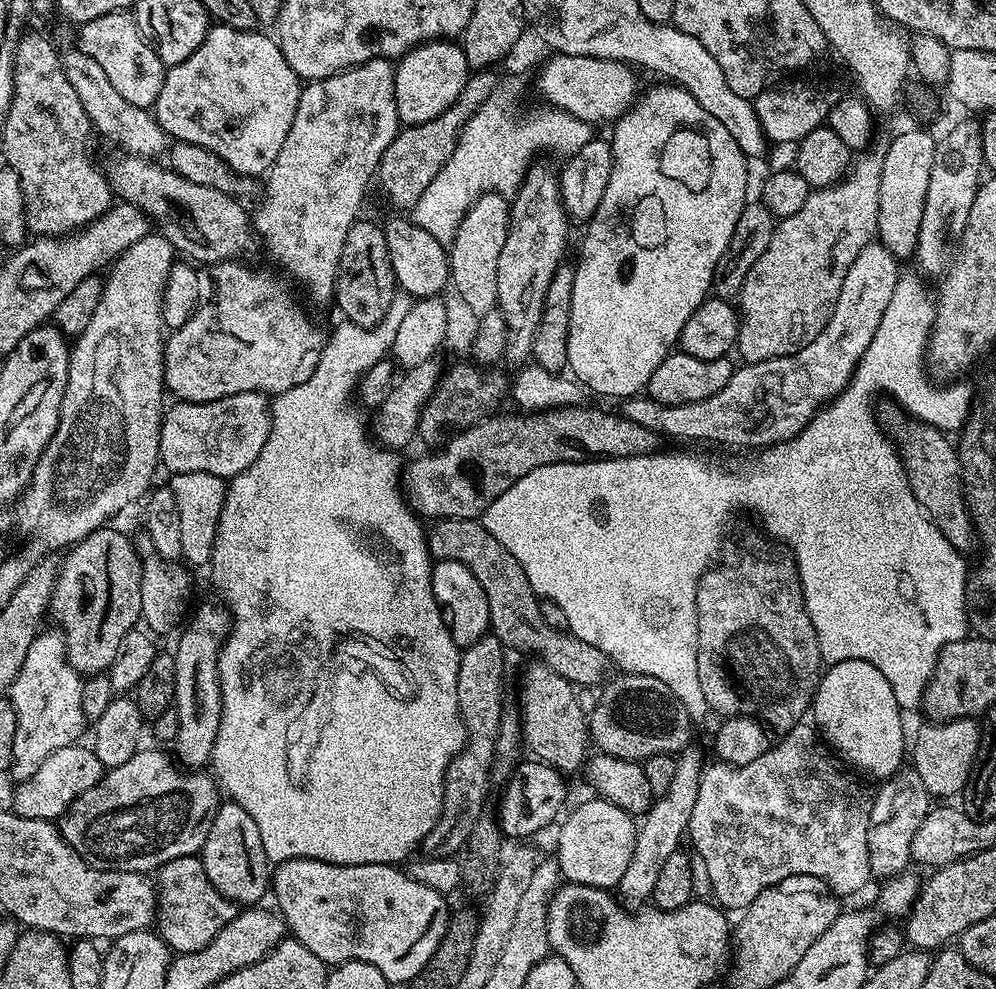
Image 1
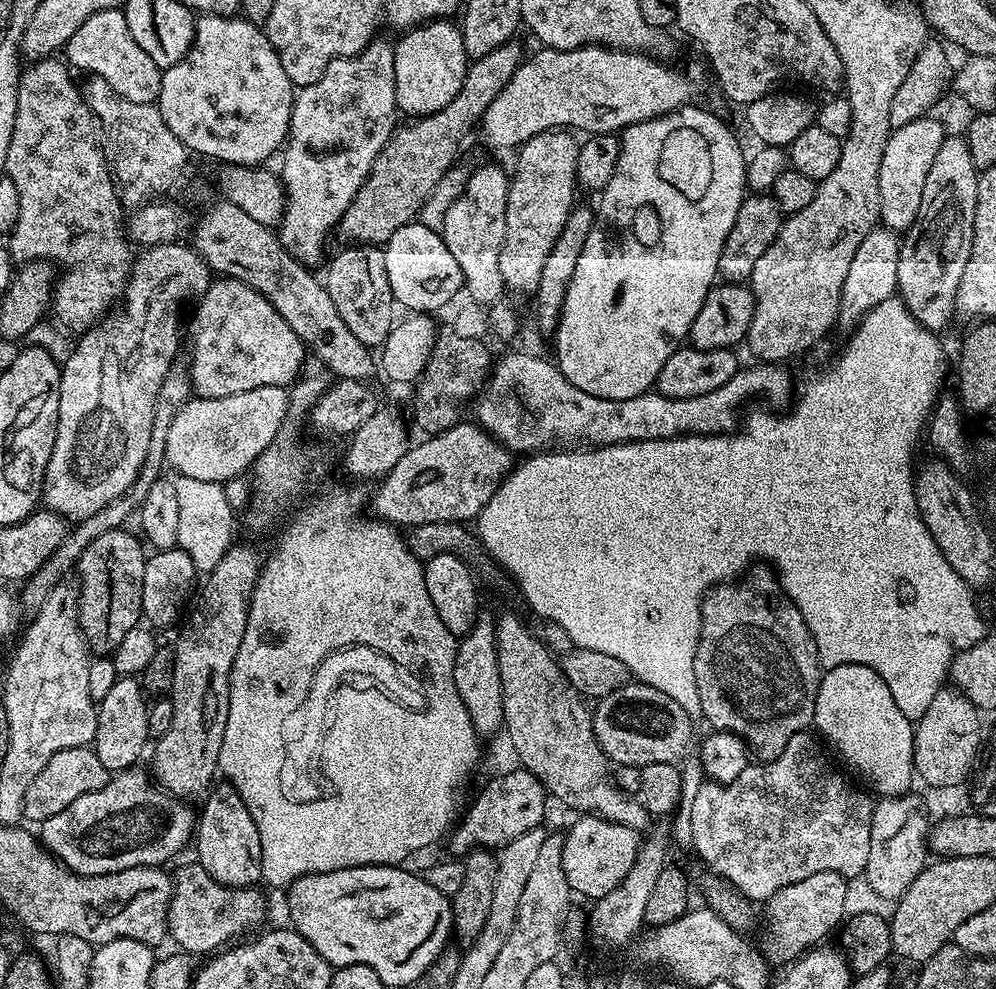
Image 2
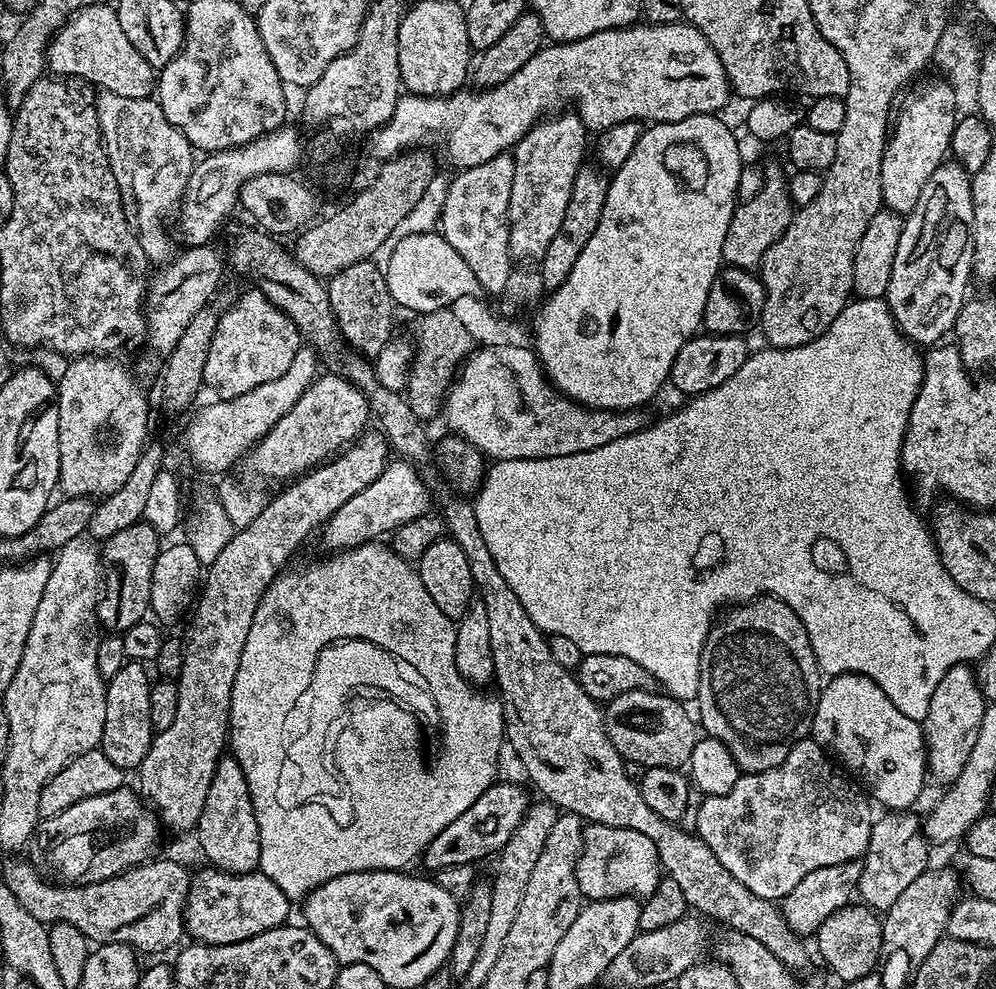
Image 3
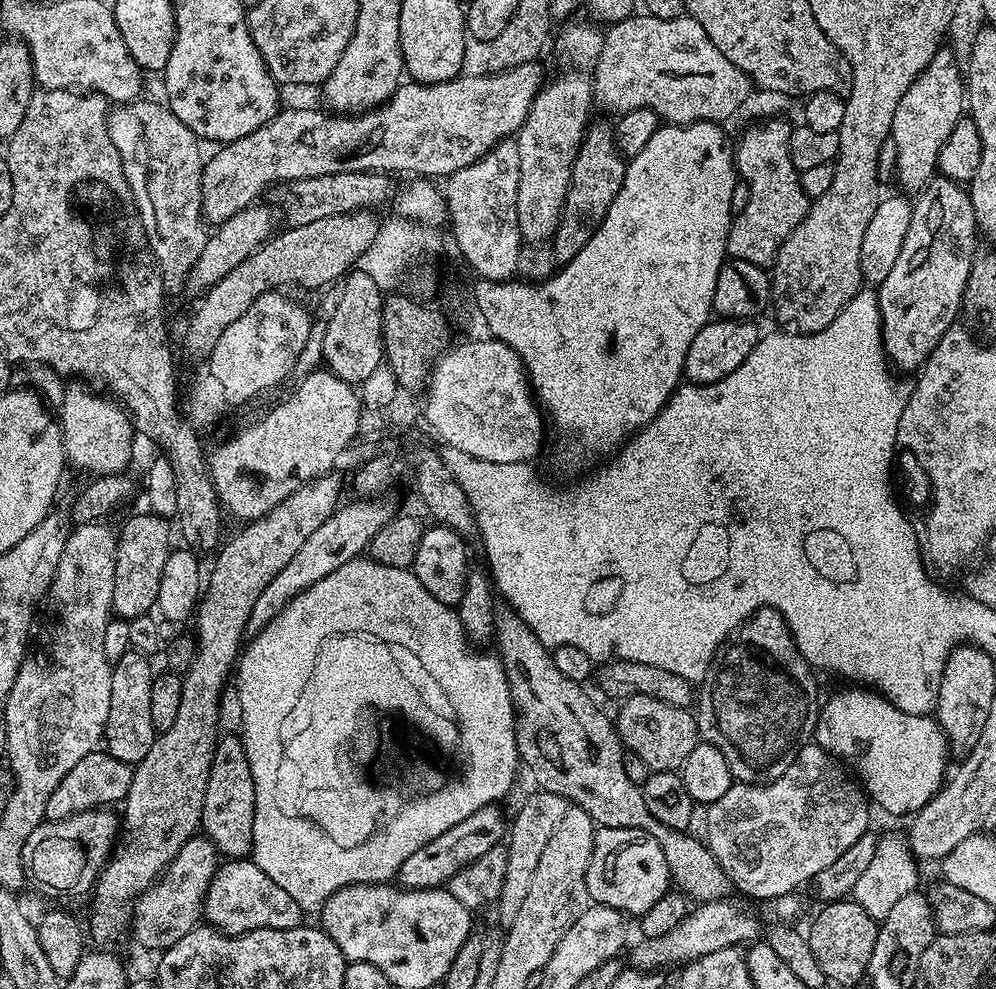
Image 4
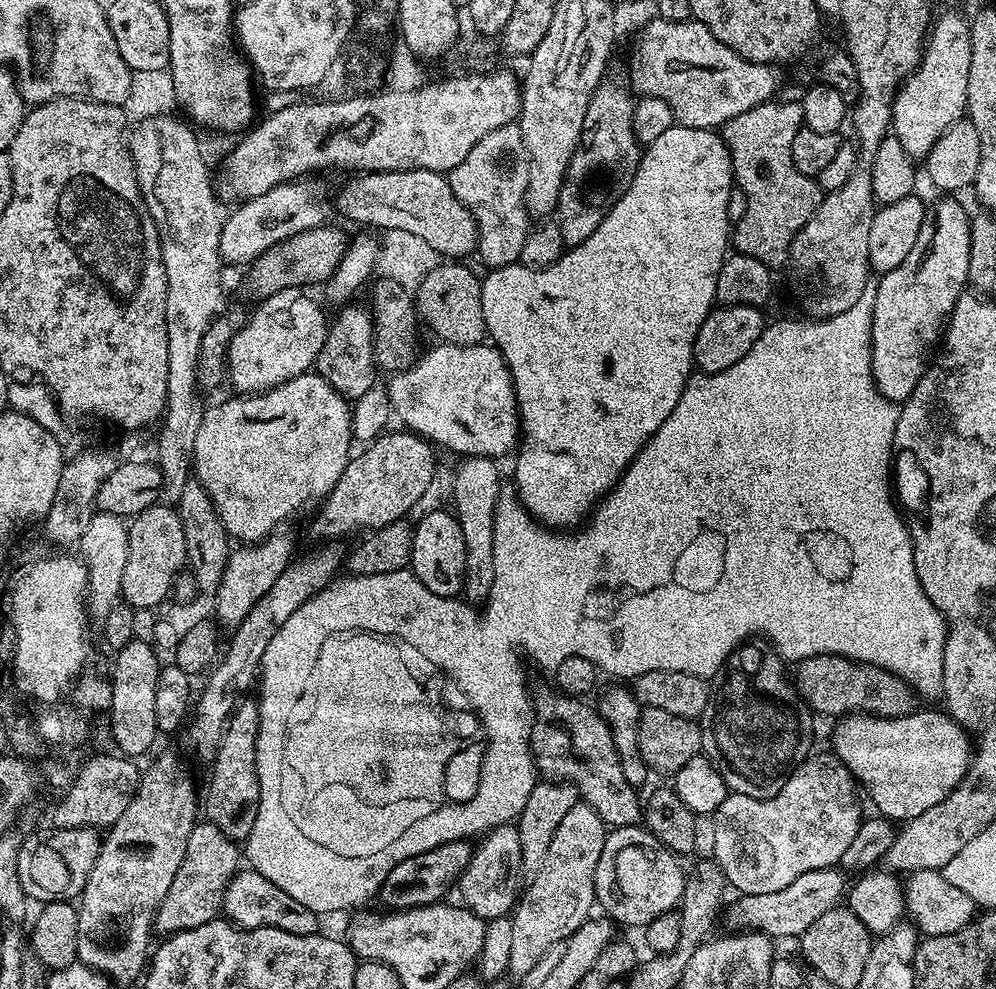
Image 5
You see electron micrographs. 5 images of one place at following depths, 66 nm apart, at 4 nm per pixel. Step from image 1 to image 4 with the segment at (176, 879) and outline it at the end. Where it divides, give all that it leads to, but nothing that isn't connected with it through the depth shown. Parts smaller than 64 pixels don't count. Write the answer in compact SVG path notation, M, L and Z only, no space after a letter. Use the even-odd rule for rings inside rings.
M228 858L217 867L214 878L206 890L202 916L217 932L222 932L225 936L241 936L259 928L286 930L301 927L303 920L300 919L306 916L306 912L298 906L298 902L294 902L294 898L290 898L290 894L286 894L286 890L282 890L282 886L278 886L278 882L274 882L274 878L268 877L263 870L258 870L252 859Z

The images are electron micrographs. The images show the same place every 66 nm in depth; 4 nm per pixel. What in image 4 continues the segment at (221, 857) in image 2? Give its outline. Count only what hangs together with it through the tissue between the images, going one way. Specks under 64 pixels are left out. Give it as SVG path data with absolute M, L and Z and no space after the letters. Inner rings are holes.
M221 735L217 739L214 758L210 762L210 782L206 786L206 798L202 801L200 828L221 857L244 858L251 853L254 834L254 774L250 774L250 762L246 758L244 742L239 735Z

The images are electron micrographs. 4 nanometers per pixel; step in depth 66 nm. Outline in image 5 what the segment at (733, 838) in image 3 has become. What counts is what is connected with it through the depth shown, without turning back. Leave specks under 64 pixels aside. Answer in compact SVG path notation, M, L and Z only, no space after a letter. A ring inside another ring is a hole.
M817 751L815 754L808 755L802 763L792 769L788 773L788 781L782 786L782 790L778 790L776 796L771 796L765 800L758 798L750 798L746 794L738 794L733 792L727 796L722 802L722 806L718 806L718 810L712 813L710 823L712 823L712 852L717 864L724 871L727 883L737 888L736 892L746 895L754 894L774 894L778 890L782 890L786 886L790 886L790 882L794 882L794 878L802 878L802 874L806 874L810 870L822 870L823 868L835 868L839 865L842 854L846 854L846 850L850 846L850 842L854 842L854 834L858 834L862 823L862 815L860 816L860 800L856 797L858 793L858 785L850 774L850 770L841 762L831 751Z

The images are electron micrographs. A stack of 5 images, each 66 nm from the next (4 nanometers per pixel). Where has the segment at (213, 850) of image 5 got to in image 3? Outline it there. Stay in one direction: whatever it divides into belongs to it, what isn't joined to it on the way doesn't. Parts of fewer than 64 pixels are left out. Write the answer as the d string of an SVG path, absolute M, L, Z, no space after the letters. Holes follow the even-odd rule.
M20 858L9 859L12 861L5 866L2 879L10 886L14 898L46 926L57 924L59 920L70 922L70 926L78 926L89 941L126 944L140 954L175 949L181 943L180 936L185 935L184 903L188 897L190 872L176 860L156 858L97 884L65 886L60 882L47 884L40 880L35 863L16 859Z

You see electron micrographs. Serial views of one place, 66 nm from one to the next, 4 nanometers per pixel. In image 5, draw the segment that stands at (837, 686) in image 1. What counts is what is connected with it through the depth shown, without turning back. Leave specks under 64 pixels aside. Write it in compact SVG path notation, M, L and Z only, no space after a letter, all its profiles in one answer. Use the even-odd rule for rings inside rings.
M917 710L909 716L871 716L869 712L854 712L839 717L832 732L831 751L850 770L857 785L868 791L875 811L893 821L903 822L918 818L930 806L938 806L962 782L968 765L972 762L974 744L969 733L958 722L954 722L947 711L923 712Z

